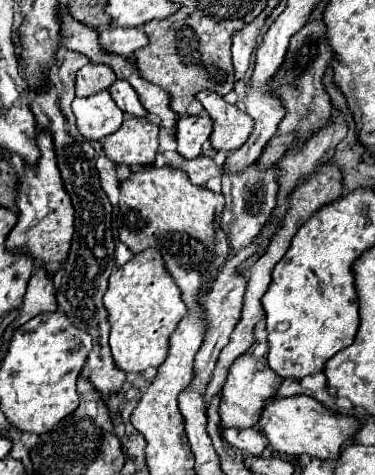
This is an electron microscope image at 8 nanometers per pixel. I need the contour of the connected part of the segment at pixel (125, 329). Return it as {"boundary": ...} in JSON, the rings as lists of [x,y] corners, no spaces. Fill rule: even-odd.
{"boundary":[[[147,248],[135,254],[125,266],[117,268],[109,278],[103,304],[109,312],[109,344],[117,368],[123,372],[143,372],[151,366],[161,366],[167,358],[169,336],[177,328],[179,320],[187,314],[187,306],[181,300],[179,286],[165,270],[159,250]]]}

